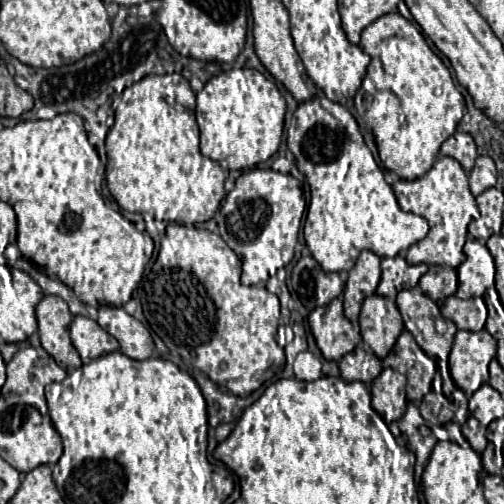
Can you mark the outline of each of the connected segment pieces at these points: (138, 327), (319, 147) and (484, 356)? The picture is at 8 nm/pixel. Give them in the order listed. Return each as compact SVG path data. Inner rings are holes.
M110 305L100 307L98 323L112 337L116 337L116 341L120 343L120 351L130 359L142 361L152 355L154 349L152 335L138 319L128 315L122 307L110 307Z
M322 93L306 103L300 103L288 129L288 149L294 153L298 171L304 173L310 185L311 197L304 221L304 239L312 257L322 265L322 269L334 273L350 271L360 251L364 249L376 253L378 257L396 257L406 253L410 245L426 237L426 219L400 209L392 187L384 181L382 169L374 161L370 149L362 139L362 133L358 131L356 119L348 113L346 107L326 99Z
M486 329L478 333L456 333L454 347L450 353L450 375L468 397L488 381L488 363L494 355L496 341Z

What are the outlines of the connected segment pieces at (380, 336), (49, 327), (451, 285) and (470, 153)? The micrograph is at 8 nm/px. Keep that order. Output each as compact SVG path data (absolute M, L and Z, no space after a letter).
M370 295L370 297L366 297L366 301L363 301L359 315L359 325L363 347L372 351L378 359L384 359L390 353L390 349L394 347L396 339L400 337L400 333L404 329L396 303L388 297L380 297L380 295Z
M46 295L38 307L36 307L36 319L38 319L38 335L42 341L42 347L54 357L54 361L62 369L78 369L82 365L78 351L72 345L70 339L70 323L72 323L72 313L66 305L56 295Z
M432 265L426 275L422 275L422 281L418 283L420 289L432 299L438 301L442 297L454 295L458 287L456 269Z
M456 131L448 141L444 141L440 153L446 155L446 157L456 159L466 171L470 171L474 167L474 161L478 157L474 139L464 131Z

